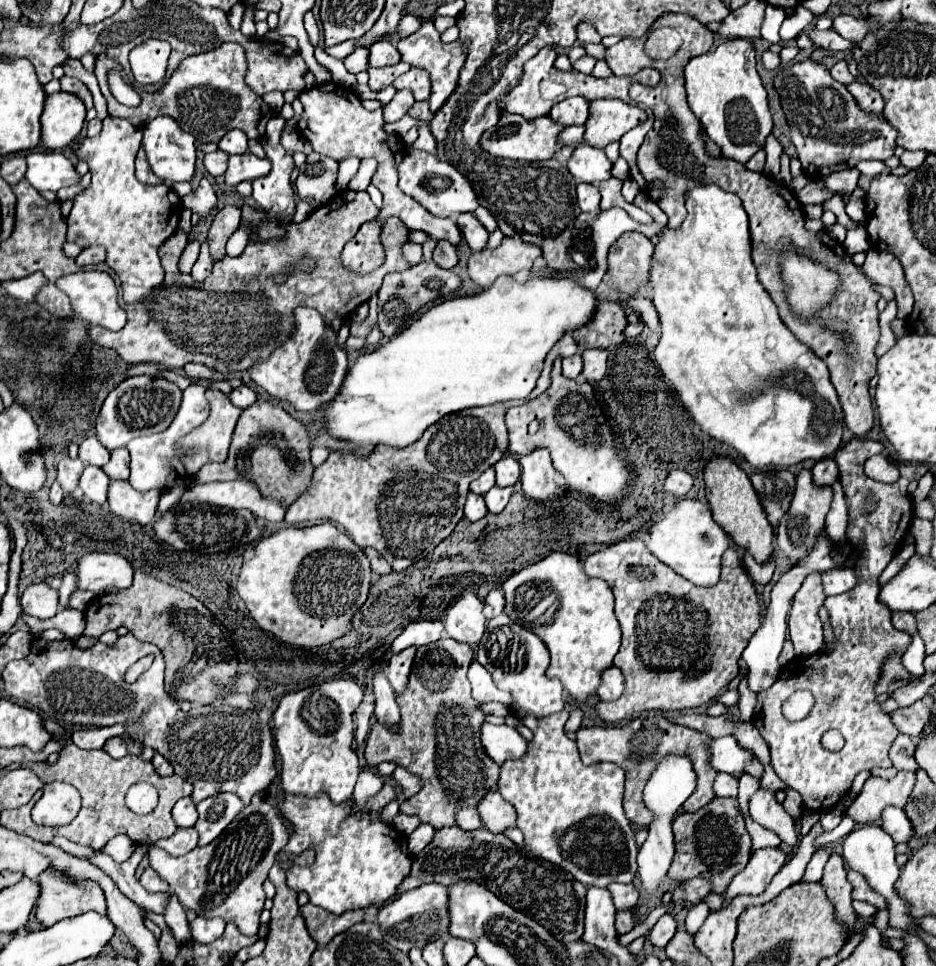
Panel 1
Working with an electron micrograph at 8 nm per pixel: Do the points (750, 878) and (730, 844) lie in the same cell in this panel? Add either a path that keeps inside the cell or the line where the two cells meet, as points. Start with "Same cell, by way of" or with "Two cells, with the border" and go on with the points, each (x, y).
Two cells, with the border (720, 894), (726, 891), (726, 888), (730, 885), (730, 880), (733, 880), (735, 875), (745, 870), (746, 864), (750, 861), (750, 856), (754, 852)

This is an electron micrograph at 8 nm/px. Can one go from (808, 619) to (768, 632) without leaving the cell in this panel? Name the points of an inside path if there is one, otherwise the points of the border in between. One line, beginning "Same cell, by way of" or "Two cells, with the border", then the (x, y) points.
Two cells, with the border (788, 641), (787, 617), (789, 616), (793, 597), (809, 575), (812, 575), (814, 572), (820, 572)

